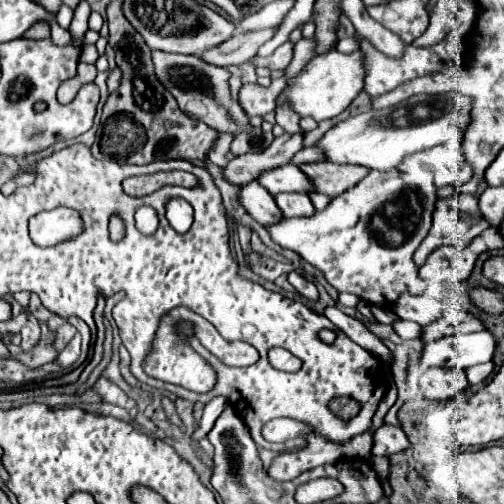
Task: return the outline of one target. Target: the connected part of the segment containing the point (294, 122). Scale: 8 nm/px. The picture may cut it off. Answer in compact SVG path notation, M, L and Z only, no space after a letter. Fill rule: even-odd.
M288 102L276 110L276 124L280 124L286 134L304 134L300 128L300 114L296 114Z

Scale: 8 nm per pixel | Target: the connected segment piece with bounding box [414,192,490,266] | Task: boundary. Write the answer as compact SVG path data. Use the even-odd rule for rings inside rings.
M456 192L450 198L438 200L436 208L434 208L434 214L432 214L432 228L430 228L428 236L422 240L422 244L418 246L416 254L414 254L416 266L422 266L424 258L428 258L430 252L440 250L440 246L454 246L456 250L464 250L486 228L490 228L490 222L482 216L482 212L478 208L478 198L474 194Z

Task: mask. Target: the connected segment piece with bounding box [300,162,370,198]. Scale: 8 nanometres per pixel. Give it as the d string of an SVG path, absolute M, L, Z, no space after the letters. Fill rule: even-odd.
M314 162L300 166L312 178L318 192L334 198L344 190L356 186L370 170L364 166L340 166L334 162Z

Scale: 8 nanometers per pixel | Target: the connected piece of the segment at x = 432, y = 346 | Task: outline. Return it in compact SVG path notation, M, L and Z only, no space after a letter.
M488 330L446 336L424 346L422 364L424 366L448 366L448 368L470 368L474 364L490 362L496 350L494 336Z

